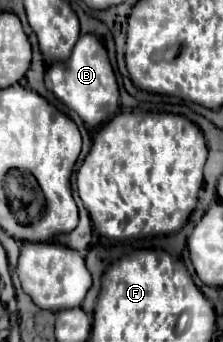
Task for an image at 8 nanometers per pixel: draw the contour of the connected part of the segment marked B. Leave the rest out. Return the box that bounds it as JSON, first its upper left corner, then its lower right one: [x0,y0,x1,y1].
[46,34,118,126]

